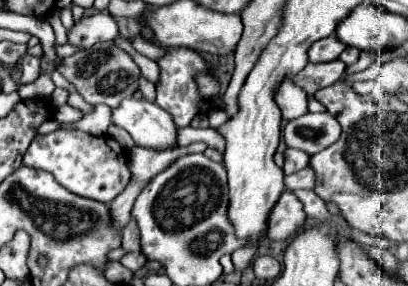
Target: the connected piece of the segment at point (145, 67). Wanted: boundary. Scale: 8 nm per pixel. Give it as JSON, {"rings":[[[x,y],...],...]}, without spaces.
{"rings":[[[115,37],[113,39],[113,43],[115,45],[119,45],[119,49],[123,47],[127,53],[133,58],[135,63],[141,70],[141,74],[149,81],[154,84],[159,80],[159,66],[155,61],[150,60],[149,58],[138,53],[127,39],[123,39],[123,37]]]}

